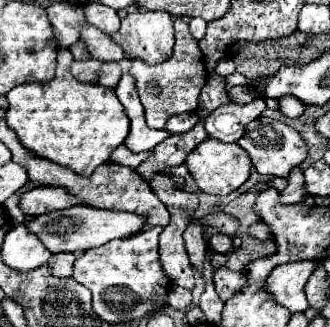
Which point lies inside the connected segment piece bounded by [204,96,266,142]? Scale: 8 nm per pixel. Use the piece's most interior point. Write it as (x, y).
(226, 123)

